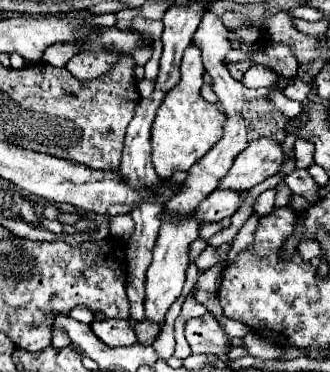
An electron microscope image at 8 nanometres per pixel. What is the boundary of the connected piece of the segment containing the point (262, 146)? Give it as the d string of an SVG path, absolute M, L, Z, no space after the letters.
M256 139L236 157L232 169L220 179L220 185L216 189L248 191L254 185L262 183L266 177L276 175L282 161L284 153L278 141Z

